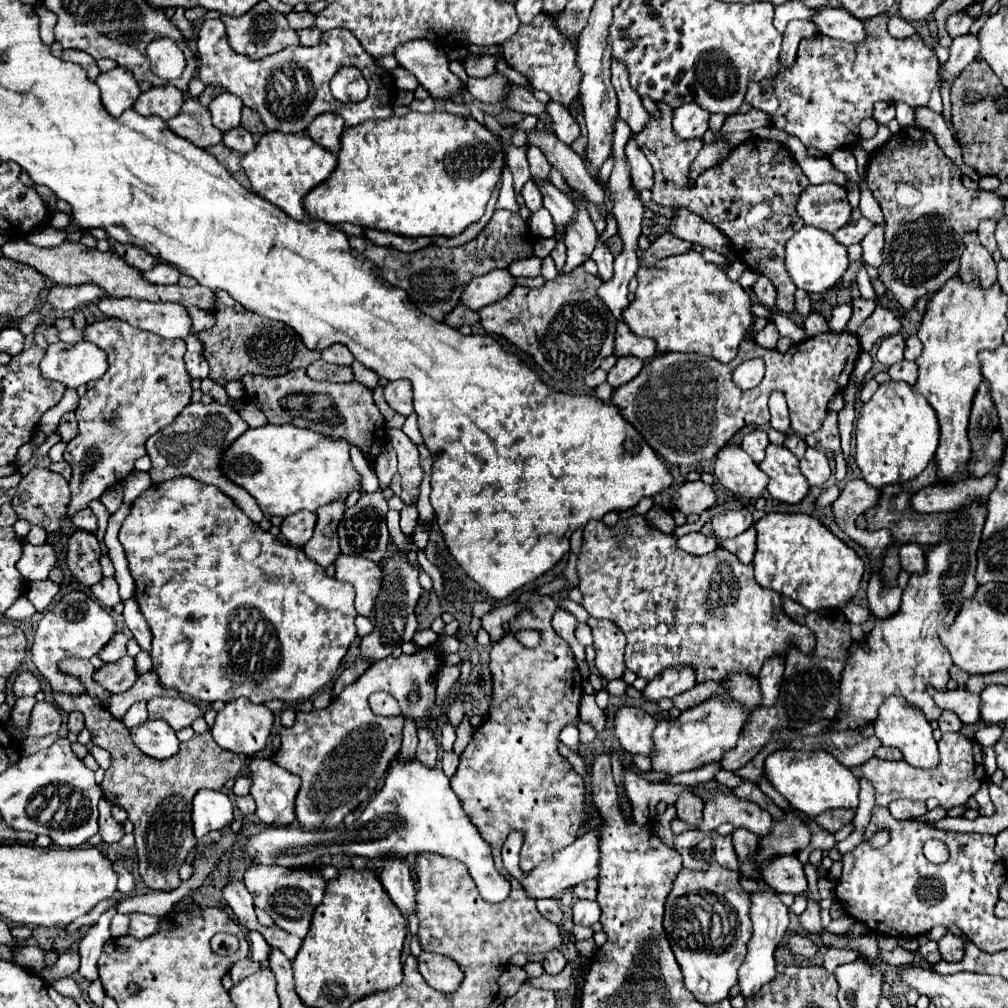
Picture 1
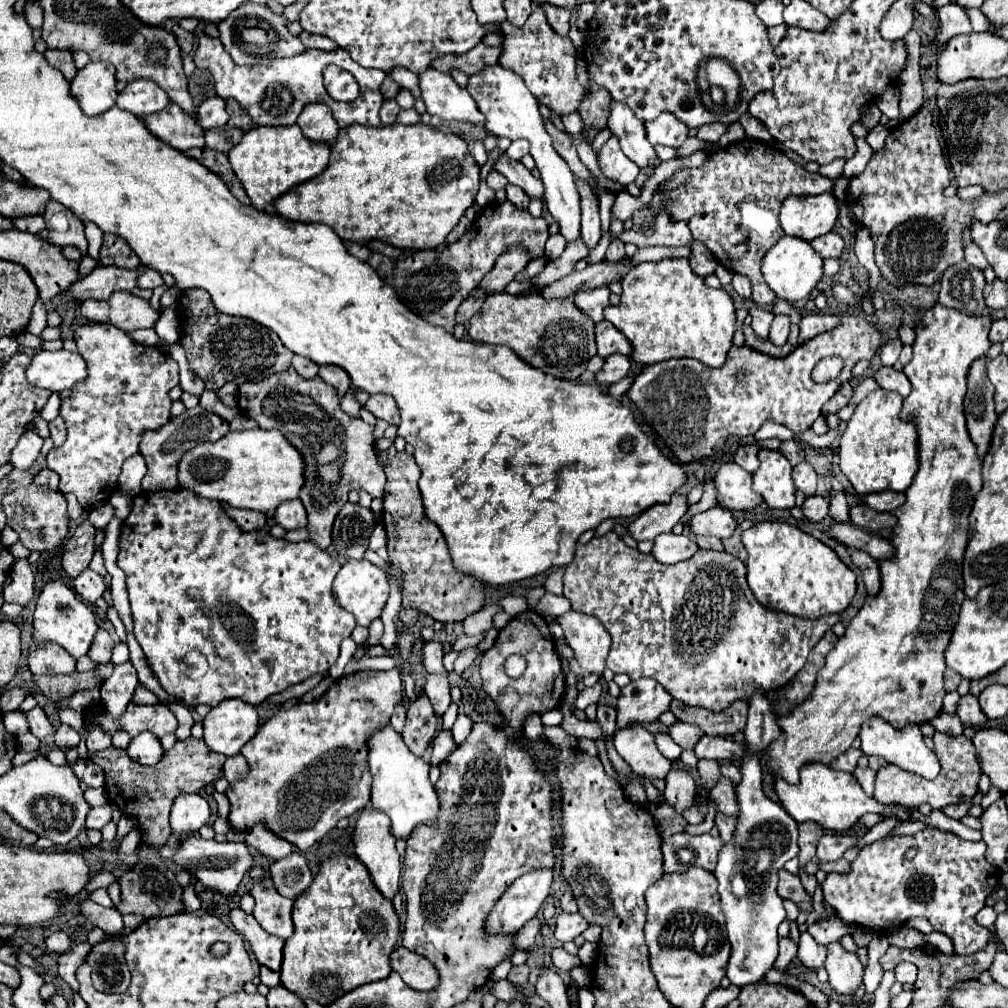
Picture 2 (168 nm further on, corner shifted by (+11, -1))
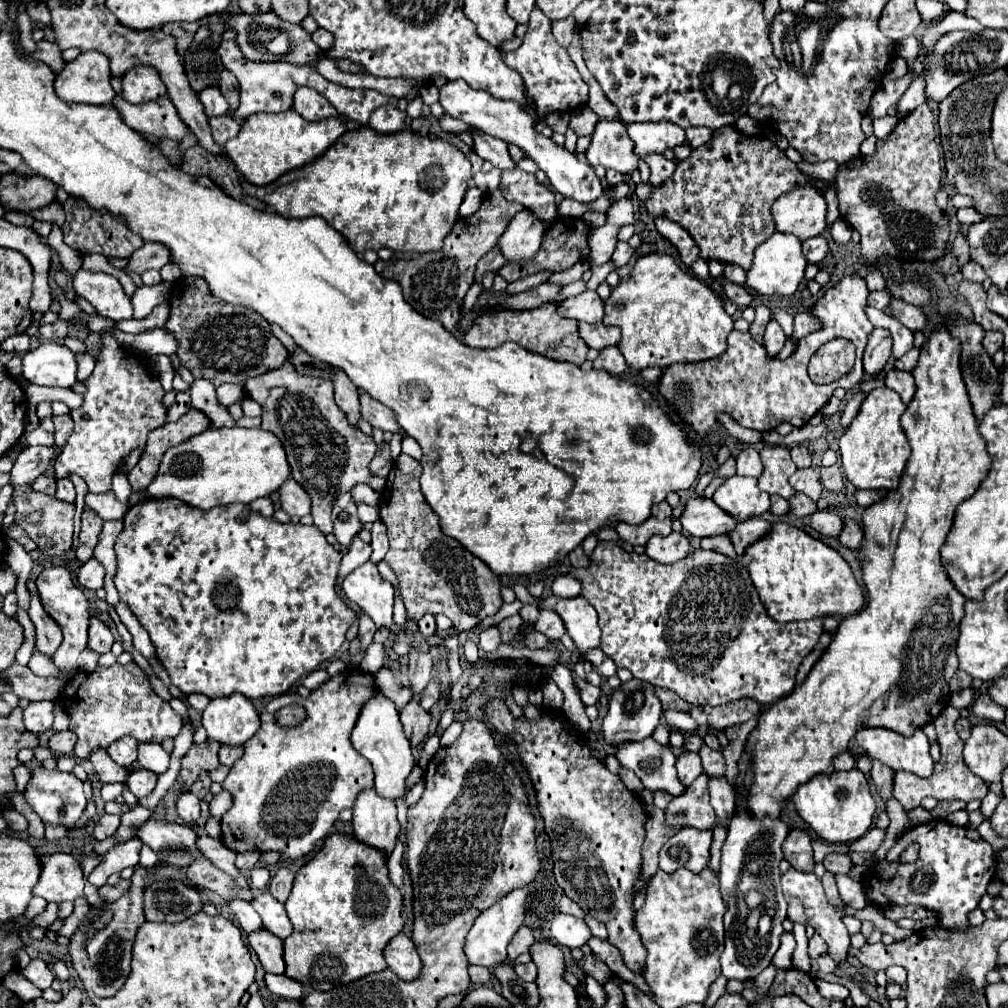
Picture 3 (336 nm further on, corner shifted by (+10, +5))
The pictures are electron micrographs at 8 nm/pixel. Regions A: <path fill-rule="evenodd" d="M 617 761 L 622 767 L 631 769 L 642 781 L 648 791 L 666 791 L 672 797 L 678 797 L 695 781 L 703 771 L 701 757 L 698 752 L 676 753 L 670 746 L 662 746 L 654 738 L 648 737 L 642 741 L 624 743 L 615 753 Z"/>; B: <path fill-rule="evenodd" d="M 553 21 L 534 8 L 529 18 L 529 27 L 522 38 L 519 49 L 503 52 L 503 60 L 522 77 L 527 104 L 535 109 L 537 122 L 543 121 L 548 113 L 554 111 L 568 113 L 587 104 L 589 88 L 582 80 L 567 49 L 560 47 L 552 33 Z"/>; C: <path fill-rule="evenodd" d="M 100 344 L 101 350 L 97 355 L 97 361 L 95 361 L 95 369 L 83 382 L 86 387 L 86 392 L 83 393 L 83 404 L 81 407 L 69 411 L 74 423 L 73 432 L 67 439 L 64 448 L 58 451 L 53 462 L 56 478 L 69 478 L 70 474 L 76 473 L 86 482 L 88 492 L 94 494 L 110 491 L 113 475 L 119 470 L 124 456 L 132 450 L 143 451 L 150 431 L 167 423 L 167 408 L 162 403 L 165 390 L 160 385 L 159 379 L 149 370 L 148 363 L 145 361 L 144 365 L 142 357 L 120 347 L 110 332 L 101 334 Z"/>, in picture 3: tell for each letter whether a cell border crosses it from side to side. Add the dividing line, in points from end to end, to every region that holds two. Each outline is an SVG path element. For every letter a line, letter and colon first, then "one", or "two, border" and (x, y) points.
A: two, border (676, 753), (674, 760), (676, 775), (687, 787)
B: one
C: one

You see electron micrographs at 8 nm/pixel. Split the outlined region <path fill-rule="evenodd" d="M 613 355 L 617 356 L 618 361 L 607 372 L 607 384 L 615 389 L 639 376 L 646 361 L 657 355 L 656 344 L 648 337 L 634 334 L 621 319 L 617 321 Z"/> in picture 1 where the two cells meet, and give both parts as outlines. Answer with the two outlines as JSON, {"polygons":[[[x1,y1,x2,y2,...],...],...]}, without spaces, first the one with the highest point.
{"polygons":[[[621,319,617,321,613,355,617,358,636,356,636,358,641,358,646,362,657,355,656,344,654,340,648,339,648,337,634,334,624,319]],[[624,356,617,359,614,367,607,372,607,384,611,385,613,389,631,383,635,376,639,376,640,370,646,363,636,356]]]}

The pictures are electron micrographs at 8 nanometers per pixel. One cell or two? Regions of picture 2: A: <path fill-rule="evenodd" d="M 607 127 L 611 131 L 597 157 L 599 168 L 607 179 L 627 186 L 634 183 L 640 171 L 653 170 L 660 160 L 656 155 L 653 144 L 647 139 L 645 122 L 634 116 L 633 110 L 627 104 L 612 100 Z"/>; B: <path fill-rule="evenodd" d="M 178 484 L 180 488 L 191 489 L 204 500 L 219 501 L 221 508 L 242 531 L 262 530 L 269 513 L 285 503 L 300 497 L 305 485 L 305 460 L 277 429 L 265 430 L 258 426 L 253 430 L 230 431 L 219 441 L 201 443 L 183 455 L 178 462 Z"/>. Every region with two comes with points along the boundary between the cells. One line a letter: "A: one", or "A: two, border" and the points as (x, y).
A: two, border (612, 136), (617, 139), (621, 151), (641, 170)
B: two, border (220, 502), (224, 500), (234, 507), (250, 508), (266, 515)

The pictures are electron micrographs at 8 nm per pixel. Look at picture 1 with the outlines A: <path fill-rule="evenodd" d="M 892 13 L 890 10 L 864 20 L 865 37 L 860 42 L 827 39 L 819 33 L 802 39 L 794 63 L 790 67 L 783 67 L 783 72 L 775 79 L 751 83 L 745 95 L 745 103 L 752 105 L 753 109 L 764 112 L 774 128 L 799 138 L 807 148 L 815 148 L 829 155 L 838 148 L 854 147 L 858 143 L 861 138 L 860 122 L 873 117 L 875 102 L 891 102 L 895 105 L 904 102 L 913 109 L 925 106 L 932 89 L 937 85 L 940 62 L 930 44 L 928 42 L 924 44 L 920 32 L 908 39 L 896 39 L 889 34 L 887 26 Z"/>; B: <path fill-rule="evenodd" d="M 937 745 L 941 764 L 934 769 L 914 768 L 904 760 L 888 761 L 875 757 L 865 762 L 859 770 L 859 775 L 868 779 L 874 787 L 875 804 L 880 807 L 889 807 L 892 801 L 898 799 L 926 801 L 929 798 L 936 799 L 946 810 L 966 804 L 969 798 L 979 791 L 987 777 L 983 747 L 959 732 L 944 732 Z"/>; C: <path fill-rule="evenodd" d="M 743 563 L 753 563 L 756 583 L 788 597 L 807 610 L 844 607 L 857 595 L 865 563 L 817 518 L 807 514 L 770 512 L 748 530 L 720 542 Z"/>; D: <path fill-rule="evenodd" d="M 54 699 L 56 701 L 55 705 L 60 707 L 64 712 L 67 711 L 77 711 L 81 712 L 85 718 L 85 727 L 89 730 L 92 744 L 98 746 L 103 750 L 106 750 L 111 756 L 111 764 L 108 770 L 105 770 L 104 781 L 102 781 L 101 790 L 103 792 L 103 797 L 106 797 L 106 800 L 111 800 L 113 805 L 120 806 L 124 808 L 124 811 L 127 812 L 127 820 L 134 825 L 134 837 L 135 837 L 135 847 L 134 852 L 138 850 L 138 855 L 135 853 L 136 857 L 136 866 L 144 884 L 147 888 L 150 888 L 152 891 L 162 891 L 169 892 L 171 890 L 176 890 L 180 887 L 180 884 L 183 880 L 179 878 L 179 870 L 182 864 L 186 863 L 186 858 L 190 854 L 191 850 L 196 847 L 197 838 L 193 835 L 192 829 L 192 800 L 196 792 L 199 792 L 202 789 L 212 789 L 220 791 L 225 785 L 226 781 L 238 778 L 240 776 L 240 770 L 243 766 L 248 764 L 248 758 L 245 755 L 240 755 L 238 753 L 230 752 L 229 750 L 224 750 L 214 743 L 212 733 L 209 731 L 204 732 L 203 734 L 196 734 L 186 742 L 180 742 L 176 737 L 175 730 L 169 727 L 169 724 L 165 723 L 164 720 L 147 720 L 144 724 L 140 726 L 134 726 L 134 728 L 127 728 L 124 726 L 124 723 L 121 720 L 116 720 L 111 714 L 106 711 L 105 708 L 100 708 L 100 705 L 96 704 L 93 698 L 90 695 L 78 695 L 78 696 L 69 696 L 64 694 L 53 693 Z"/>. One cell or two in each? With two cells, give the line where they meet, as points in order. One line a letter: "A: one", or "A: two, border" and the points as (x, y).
A: one
B: one
C: two, border (753, 524), (756, 533), (753, 562)
D: two, border (129, 728), (133, 743), (146, 755), (155, 759), (165, 759), (177, 750), (181, 742)

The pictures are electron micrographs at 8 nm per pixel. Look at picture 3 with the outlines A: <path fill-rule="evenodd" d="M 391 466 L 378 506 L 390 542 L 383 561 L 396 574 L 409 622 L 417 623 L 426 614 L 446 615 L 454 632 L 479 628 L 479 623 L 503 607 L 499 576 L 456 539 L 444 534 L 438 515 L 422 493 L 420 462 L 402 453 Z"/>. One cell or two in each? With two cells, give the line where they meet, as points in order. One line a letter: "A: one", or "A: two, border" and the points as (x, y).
A: one

